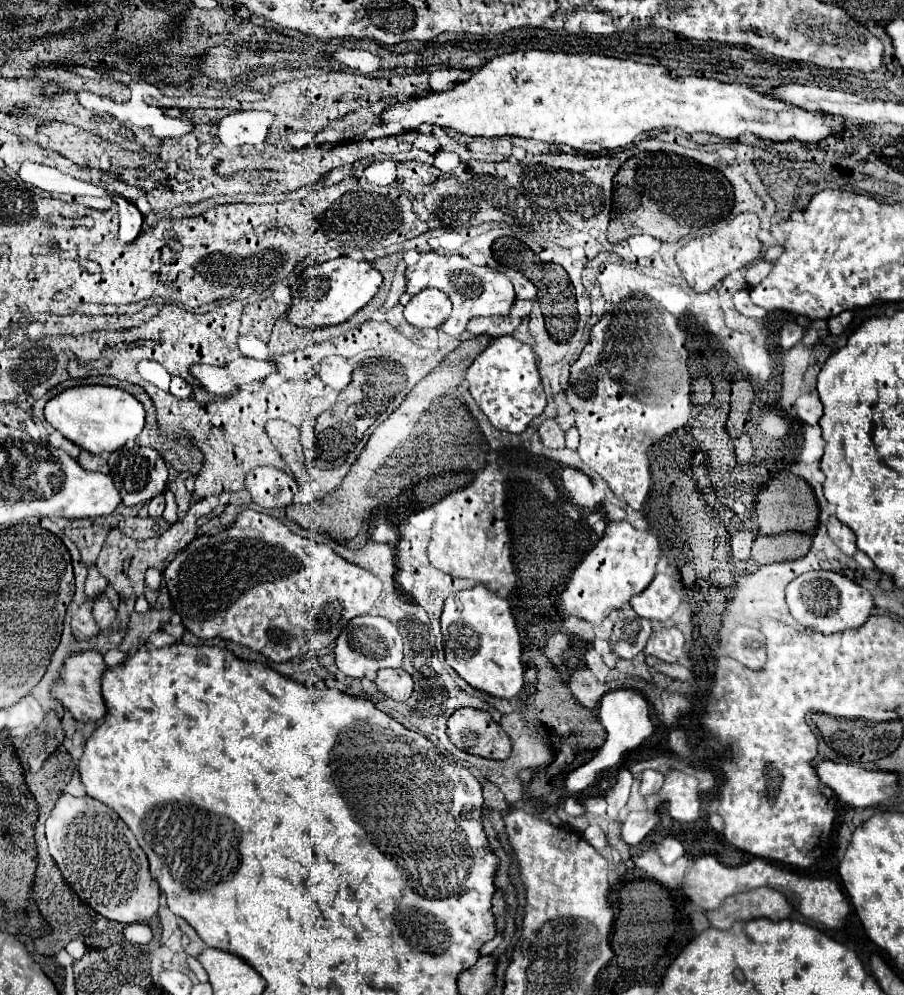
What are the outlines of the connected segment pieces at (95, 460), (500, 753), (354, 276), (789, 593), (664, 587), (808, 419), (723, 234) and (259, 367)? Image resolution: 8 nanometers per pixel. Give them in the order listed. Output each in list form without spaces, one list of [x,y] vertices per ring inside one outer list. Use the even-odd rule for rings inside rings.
[[[86,450],[80,452],[80,456],[78,456],[78,464],[80,464],[82,468],[90,470],[90,472],[102,472],[102,474],[108,474],[108,472],[110,472],[110,468],[108,468],[108,464],[106,464],[104,458],[94,456],[94,454],[86,452]]]
[[[470,706],[452,712],[446,734],[456,748],[482,758],[506,760],[512,750],[510,736],[502,726],[496,724],[488,712]]]
[[[348,256],[328,260],[324,264],[310,266],[294,284],[292,284],[292,306],[288,312],[290,322],[296,326],[334,326],[352,318],[362,310],[382,286],[382,274],[370,262],[354,262]]]
[[[826,570],[806,572],[794,578],[786,588],[786,602],[796,622],[822,634],[836,634],[836,632],[850,630],[850,628],[856,630],[868,620],[874,608],[872,596],[866,588],[854,584],[842,574],[826,572]]]
[[[656,574],[650,586],[638,596],[634,596],[630,604],[642,618],[648,618],[654,622],[666,622],[678,610],[680,594],[674,586],[672,576]]]
[[[816,392],[802,394],[796,400],[796,412],[804,424],[810,424],[810,426],[818,424],[822,418],[822,402],[818,400],[818,394]]]
[[[742,212],[732,222],[720,226],[718,230],[688,240],[678,250],[678,266],[690,288],[694,288],[696,292],[708,292],[710,288],[716,286],[716,282],[720,282],[730,272],[740,270],[750,262],[758,260],[762,256],[762,244],[756,236],[758,230],[760,230],[758,216],[754,212]]]
[[[236,358],[234,362],[216,368],[216,366],[192,366],[190,372],[198,382],[214,396],[224,396],[232,392],[234,388],[240,388],[244,384],[264,380],[270,374],[276,372],[276,364],[272,362],[260,362],[256,358]]]

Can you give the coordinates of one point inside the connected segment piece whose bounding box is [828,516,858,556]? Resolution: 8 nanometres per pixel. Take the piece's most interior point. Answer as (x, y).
(842, 535)

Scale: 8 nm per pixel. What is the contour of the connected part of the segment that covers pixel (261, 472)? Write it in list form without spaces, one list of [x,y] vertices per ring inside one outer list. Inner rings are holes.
[[[260,466],[246,474],[246,490],[252,496],[252,502],[264,510],[276,506],[288,506],[298,490],[298,484],[292,474],[278,470],[274,466]]]

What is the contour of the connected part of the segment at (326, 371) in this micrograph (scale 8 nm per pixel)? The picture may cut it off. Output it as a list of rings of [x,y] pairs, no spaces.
[[[328,356],[322,360],[322,368],[320,368],[320,378],[332,386],[334,390],[344,390],[350,382],[350,374],[352,374],[352,366],[348,360],[344,360],[342,356]]]

